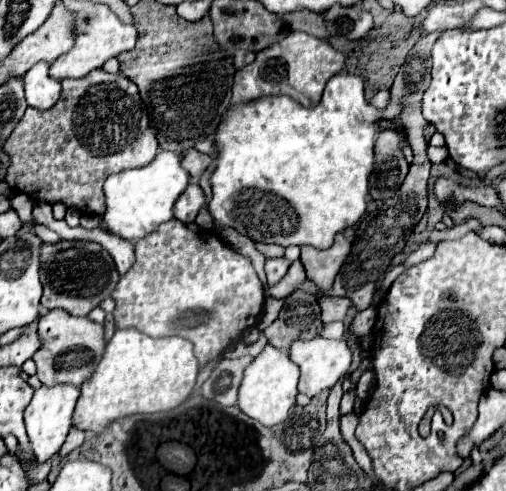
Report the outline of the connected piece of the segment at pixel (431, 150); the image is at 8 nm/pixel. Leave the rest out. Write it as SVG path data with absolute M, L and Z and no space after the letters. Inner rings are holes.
M429 145L427 148L427 156L428 159L430 159L430 163L442 163L442 161L446 161L446 157L448 157L448 149L446 146L434 147Z

